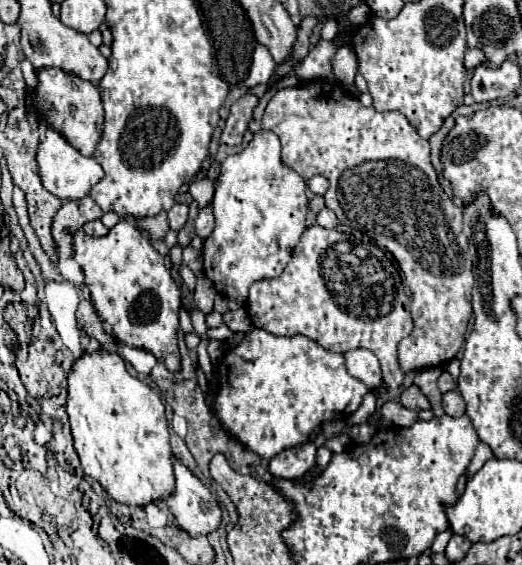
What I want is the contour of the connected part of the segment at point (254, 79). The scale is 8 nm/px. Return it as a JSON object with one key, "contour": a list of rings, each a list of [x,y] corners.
{"contour":[[[256,46],[254,58],[252,58],[252,68],[250,68],[250,74],[244,80],[244,84],[248,88],[254,88],[258,84],[266,84],[270,80],[270,76],[274,74],[274,68],[276,68],[276,62],[272,60],[270,52],[264,46]]]}

